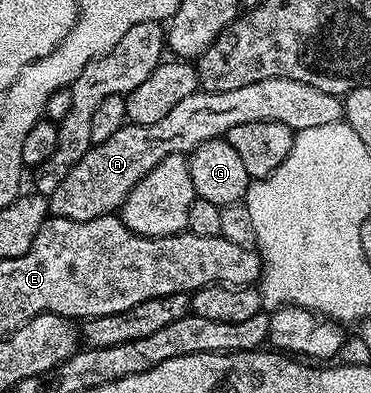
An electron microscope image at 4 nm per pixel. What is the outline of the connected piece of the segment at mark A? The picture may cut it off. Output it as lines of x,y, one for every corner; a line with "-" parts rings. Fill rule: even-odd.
273,77
260,79
260,83
248,83
248,87
236,87
236,91
220,91
219,93
199,91
188,95
188,99
176,103
176,107
172,107
172,111
168,111
168,115
160,119
160,123
151,125
127,123
123,129
116,131
116,135
112,135
112,139
104,139
104,143
91,145
84,159
80,159
80,163
76,163
76,167
72,167
68,175
64,175
64,183
60,183
56,191
52,191
52,195
48,198
50,213
73,221
111,216
115,211
121,210
122,203
132,191
132,187
136,187
136,183
140,183
140,179
144,179
144,175
148,175
148,171
152,171
156,163
160,163
173,153
189,155
193,153
197,145
205,141
211,141
217,137
225,138
227,131
232,127
240,127
240,123
275,121
284,123
288,128
297,131
308,127
321,127
324,123
336,123
343,120
343,117
344,101
339,94
316,91
316,87
308,87
308,83
300,83
296,79

